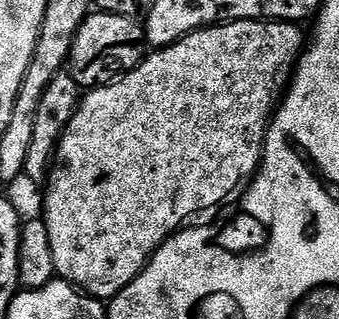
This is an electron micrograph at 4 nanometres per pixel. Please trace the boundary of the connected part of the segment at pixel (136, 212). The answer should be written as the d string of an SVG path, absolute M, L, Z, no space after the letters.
M238 20L237 22L222 22L218 26L207 26L204 30L196 30L192 34L186 35L186 37L175 42L172 46L165 46L163 48L156 48L151 51L145 57L142 65L138 68L134 68L123 78L110 83L108 86L98 86L89 89L87 93L80 99L80 107L76 109L76 115L70 120L70 124L65 128L64 134L60 138L60 145L56 148L56 157L54 159L54 165L50 171L50 177L46 183L46 189L48 189L48 195L44 198L44 214L42 214L42 221L46 224L46 228L50 232L50 248L54 251L54 268L57 275L63 281L72 283L77 290L101 300L111 300L120 294L136 279L144 267L148 265L149 258L155 254L161 244L168 241L173 234L177 233L185 224L191 223L192 217L195 214L200 214L203 210L212 210L219 202L224 202L236 189L241 189L240 181L251 179L253 175L259 171L260 160L264 157L264 138L268 134L268 123L272 120L274 113L274 107L278 102L278 94L276 98L276 85L279 84L280 78L284 81L284 84L291 83L292 75L296 68L296 63L300 60L300 55L304 53L306 49L306 34L303 34L301 27L295 22L259 22L258 20Z

